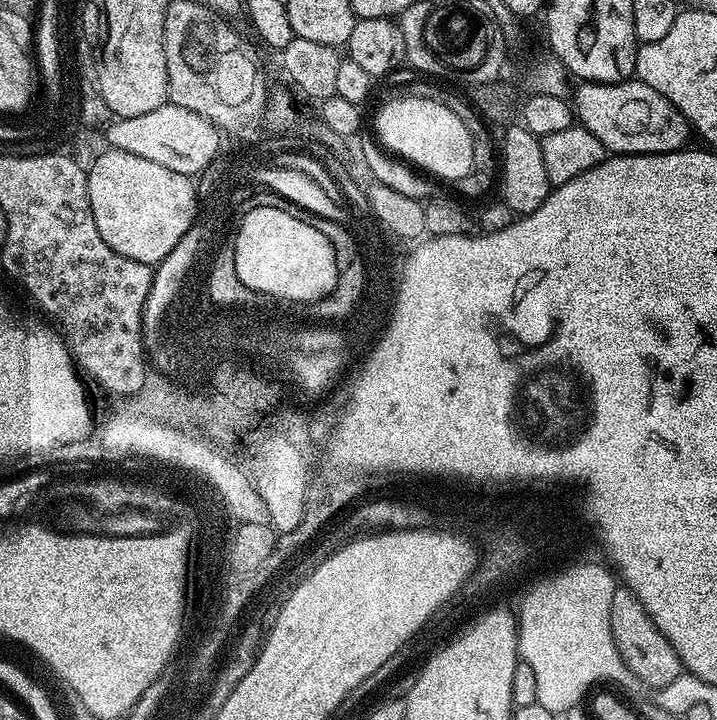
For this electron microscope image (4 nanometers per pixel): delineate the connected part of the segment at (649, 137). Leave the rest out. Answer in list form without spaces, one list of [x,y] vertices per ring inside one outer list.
[[[626,79],[617,84],[580,82],[575,88],[570,96],[575,119],[581,128],[590,130],[609,153],[645,156],[655,152],[678,152],[689,143],[688,119],[666,97],[658,94],[658,90],[650,90],[650,86],[638,79]]]

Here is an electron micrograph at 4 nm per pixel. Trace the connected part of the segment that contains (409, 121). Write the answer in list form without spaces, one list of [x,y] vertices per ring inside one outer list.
[[[415,94],[388,100],[376,116],[376,132],[390,151],[425,168],[440,180],[455,182],[471,172],[474,146],[470,130],[462,126],[458,114],[454,114],[454,110],[450,110],[441,100]]]

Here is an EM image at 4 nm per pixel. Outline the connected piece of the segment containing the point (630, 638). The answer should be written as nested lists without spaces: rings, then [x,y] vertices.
[[[617,587],[614,598],[610,598],[610,630],[622,662],[626,662],[637,681],[649,684],[649,689],[668,686],[670,682],[674,682],[674,678],[682,675],[682,665],[674,646],[670,646],[658,626],[654,626],[650,614],[629,588]]]

